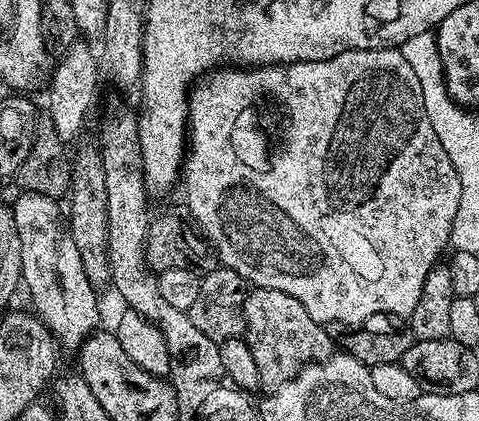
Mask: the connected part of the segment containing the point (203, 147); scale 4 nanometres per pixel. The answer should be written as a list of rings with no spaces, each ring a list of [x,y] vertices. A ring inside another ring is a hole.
[[[388,48],[386,50],[350,50],[341,52],[329,60],[317,60],[316,62],[285,62],[274,66],[261,66],[258,68],[219,68],[215,70],[199,87],[192,89],[189,94],[189,149],[185,154],[185,169],[181,174],[181,182],[187,185],[187,206],[191,209],[190,217],[196,227],[201,231],[204,239],[213,247],[218,261],[226,269],[237,272],[252,287],[264,286],[273,288],[277,292],[285,292],[301,304],[305,304],[305,312],[313,316],[313,320],[324,324],[330,322],[343,322],[344,327],[354,328],[360,325],[366,318],[374,314],[388,316],[409,316],[413,308],[417,308],[417,300],[421,300],[421,288],[425,288],[425,280],[429,272],[440,261],[439,253],[448,249],[451,241],[451,229],[453,220],[457,216],[457,204],[461,204],[461,180],[457,180],[457,168],[453,168],[453,160],[449,160],[449,152],[441,148],[441,140],[437,140],[437,132],[433,132],[433,124],[429,124],[429,116],[425,112],[425,100],[423,89],[414,74],[413,68],[409,68],[409,60],[405,60],[402,49]]]

